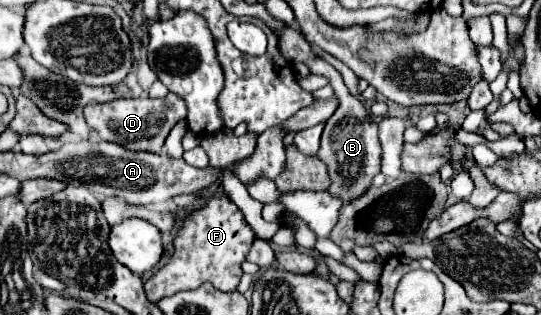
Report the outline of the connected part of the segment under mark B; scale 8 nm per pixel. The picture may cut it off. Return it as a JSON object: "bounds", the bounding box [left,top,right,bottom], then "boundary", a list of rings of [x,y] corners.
{"bounds":[280,27,382,203],"boundary":[[[284,27],[280,31],[280,49],[284,49],[284,55],[292,63],[306,63],[314,75],[322,75],[322,77],[330,79],[330,85],[334,87],[336,97],[338,97],[338,109],[334,111],[334,115],[328,119],[328,123],[324,127],[318,159],[324,161],[326,167],[328,167],[328,175],[332,179],[332,183],[328,187],[330,195],[340,197],[346,203],[362,197],[366,193],[366,189],[372,185],[374,175],[380,173],[382,147],[380,147],[380,141],[378,141],[378,123],[372,121],[364,103],[348,91],[340,73],[330,63],[326,63],[324,59],[316,59],[310,53],[312,49],[310,49],[310,45],[308,45],[308,41],[300,32],[300,29]]]}

